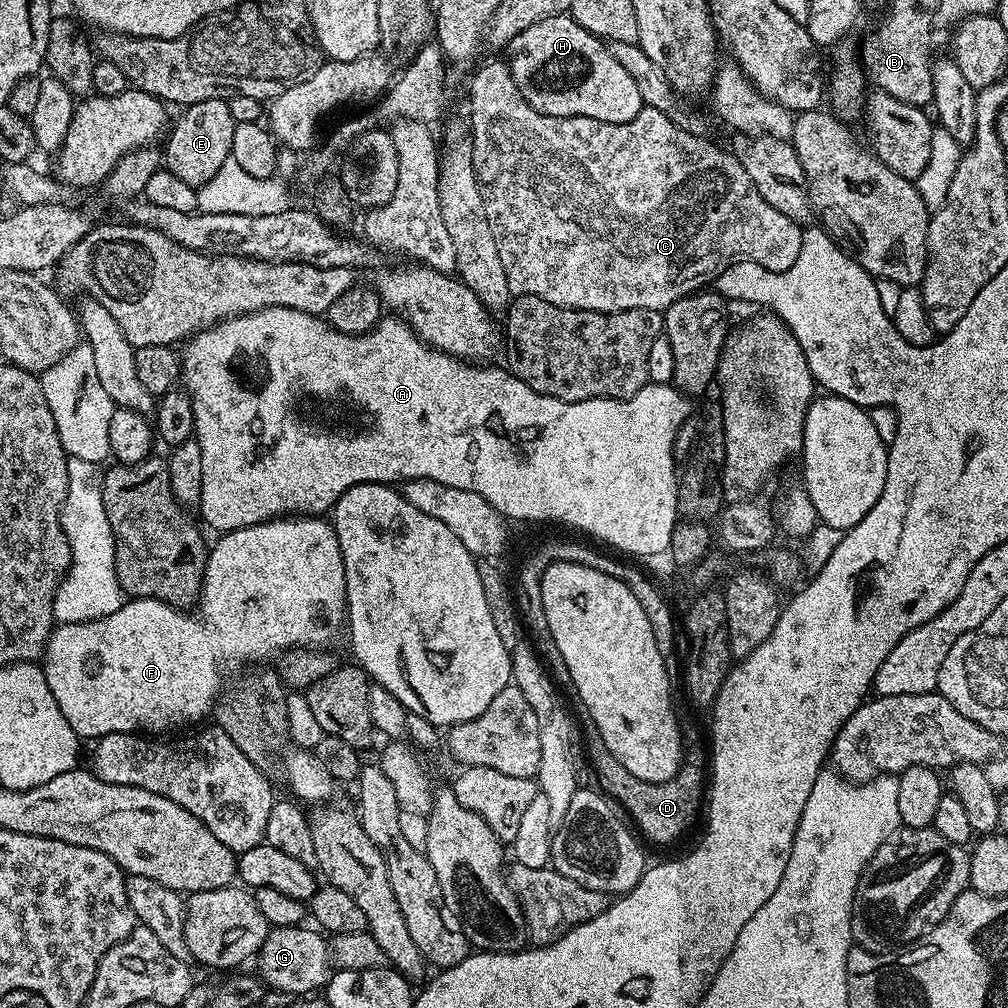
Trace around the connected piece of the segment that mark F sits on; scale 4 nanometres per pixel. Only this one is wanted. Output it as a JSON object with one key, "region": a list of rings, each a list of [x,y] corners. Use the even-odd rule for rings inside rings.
{"region":[[[300,514],[295,518],[273,518],[264,521],[263,524],[245,524],[238,530],[223,533],[217,540],[220,541],[216,545],[213,543],[208,553],[208,561],[204,567],[204,582],[200,586],[198,603],[191,610],[185,610],[175,604],[167,604],[164,600],[132,598],[106,618],[87,620],[77,624],[60,624],[53,627],[52,634],[48,637],[48,643],[44,645],[42,671],[50,686],[50,694],[54,694],[54,702],[58,702],[58,710],[62,710],[66,722],[70,722],[70,726],[76,731],[77,736],[99,738],[106,734],[118,734],[119,732],[168,734],[164,732],[170,731],[171,728],[184,728],[187,724],[196,724],[207,712],[209,715],[213,711],[214,705],[221,695],[222,685],[225,683],[224,672],[233,671],[232,673],[235,673],[245,666],[260,666],[271,661],[268,660],[271,656],[279,657],[283,653],[298,648],[327,649],[329,647],[327,644],[339,634],[340,628],[342,632],[346,624],[344,559],[335,527],[329,521],[327,524],[324,518],[316,514]]]}

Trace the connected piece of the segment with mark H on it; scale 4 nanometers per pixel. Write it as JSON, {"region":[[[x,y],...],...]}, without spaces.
{"region":[[[568,14],[542,18],[540,22],[534,22],[534,26],[522,30],[522,34],[508,44],[506,60],[524,100],[547,116],[585,116],[607,124],[625,124],[646,106],[638,94],[637,83],[626,74],[626,70],[622,70],[622,66],[618,66],[605,41],[578,26],[578,22]]]}

